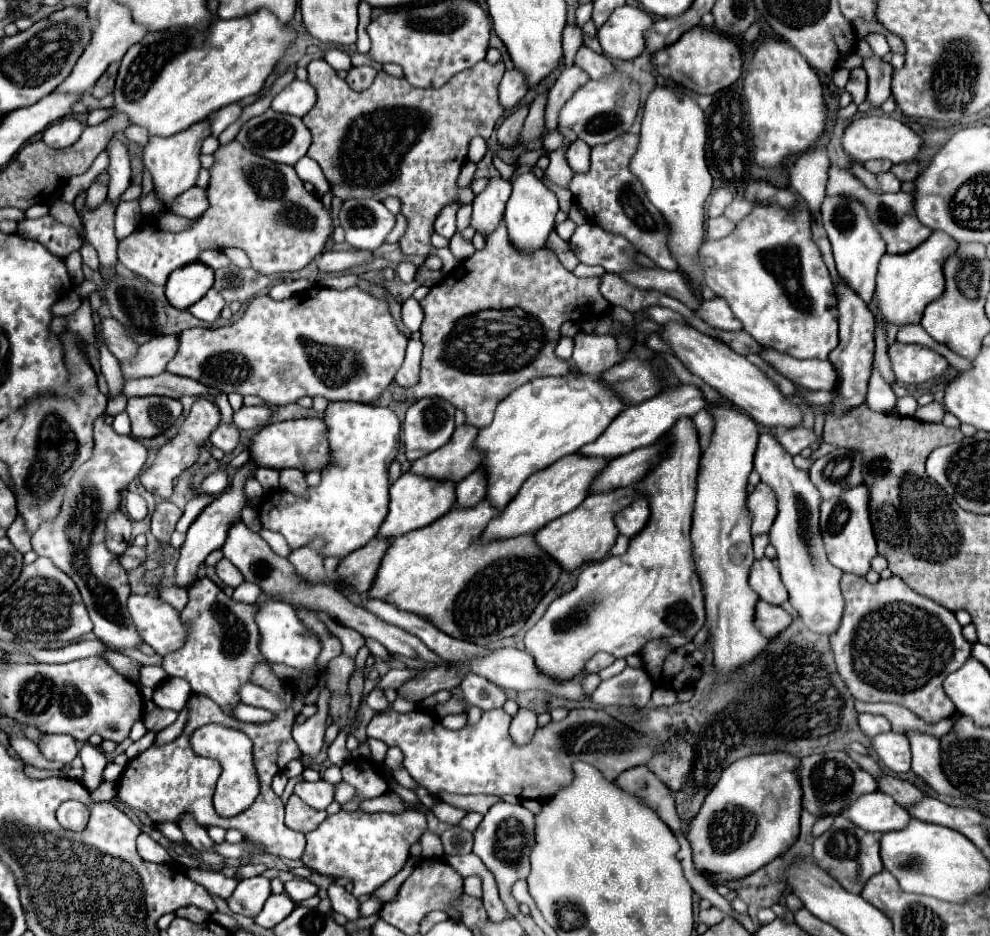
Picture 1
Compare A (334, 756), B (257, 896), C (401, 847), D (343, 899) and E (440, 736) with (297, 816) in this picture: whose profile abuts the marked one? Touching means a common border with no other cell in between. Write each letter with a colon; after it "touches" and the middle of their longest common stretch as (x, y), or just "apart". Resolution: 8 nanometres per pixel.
A: apart
B: apart
C: touches (317, 825)
D: apart
E: apart

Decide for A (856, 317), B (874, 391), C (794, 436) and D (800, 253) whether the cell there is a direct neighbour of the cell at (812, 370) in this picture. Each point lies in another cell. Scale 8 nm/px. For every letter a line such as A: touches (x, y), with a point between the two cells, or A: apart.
A: touches (836, 371)
B: apart
C: apart
D: touches (792, 356)

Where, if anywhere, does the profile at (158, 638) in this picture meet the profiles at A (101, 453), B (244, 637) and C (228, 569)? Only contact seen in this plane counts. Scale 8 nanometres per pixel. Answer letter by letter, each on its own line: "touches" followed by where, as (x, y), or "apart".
A: touches (132, 618)
B: touches (185, 637)
C: apart

